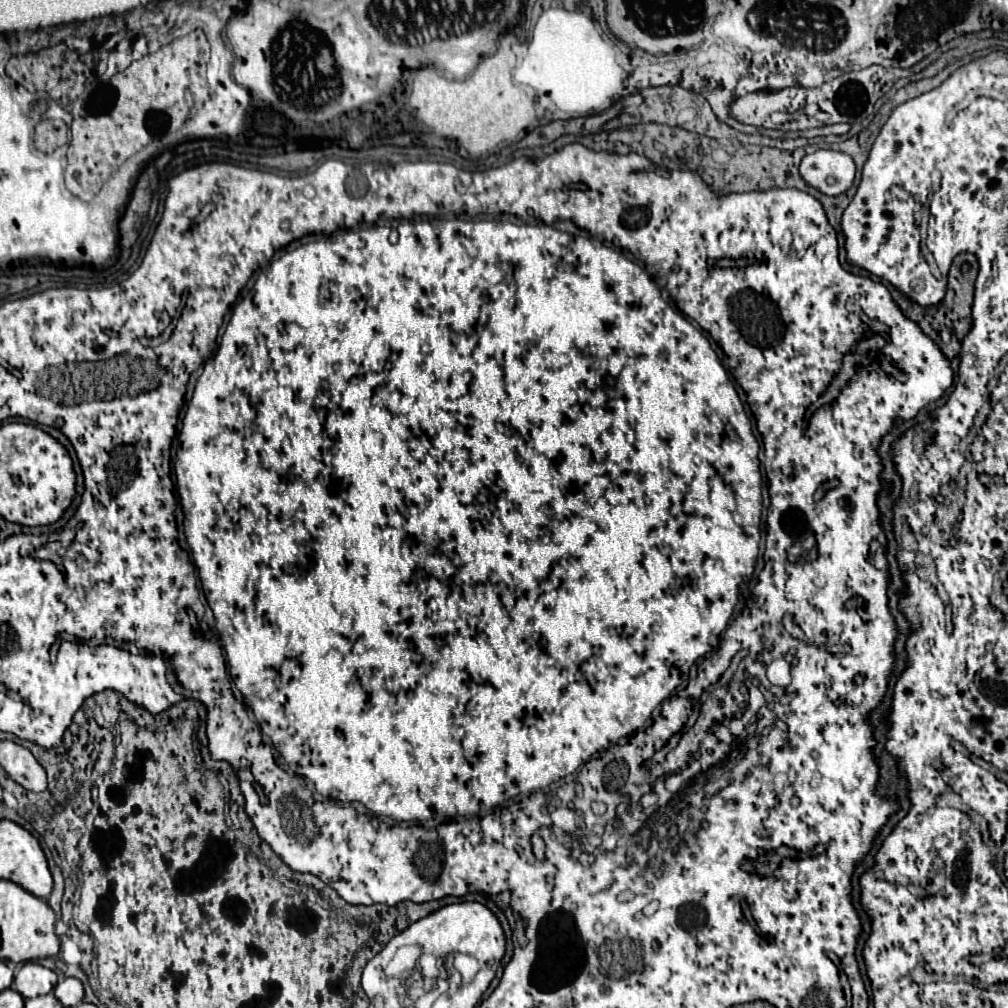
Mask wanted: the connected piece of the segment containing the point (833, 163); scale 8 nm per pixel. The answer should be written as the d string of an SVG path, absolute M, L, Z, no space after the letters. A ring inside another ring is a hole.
M820 149L800 161L800 177L824 195L840 195L850 189L856 165L850 155Z

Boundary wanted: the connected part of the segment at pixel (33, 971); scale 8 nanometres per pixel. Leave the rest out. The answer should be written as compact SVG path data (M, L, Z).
M26 963L14 977L14 989L24 997L48 995L56 985L56 973L40 963Z

